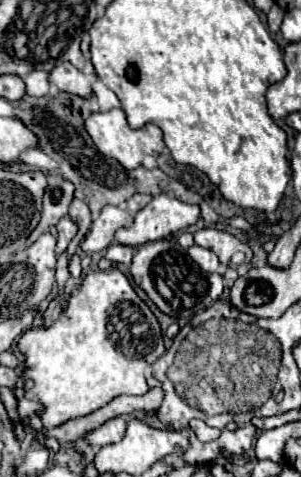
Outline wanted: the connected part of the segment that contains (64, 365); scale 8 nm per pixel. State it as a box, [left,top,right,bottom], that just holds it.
[18,267,164,429]

